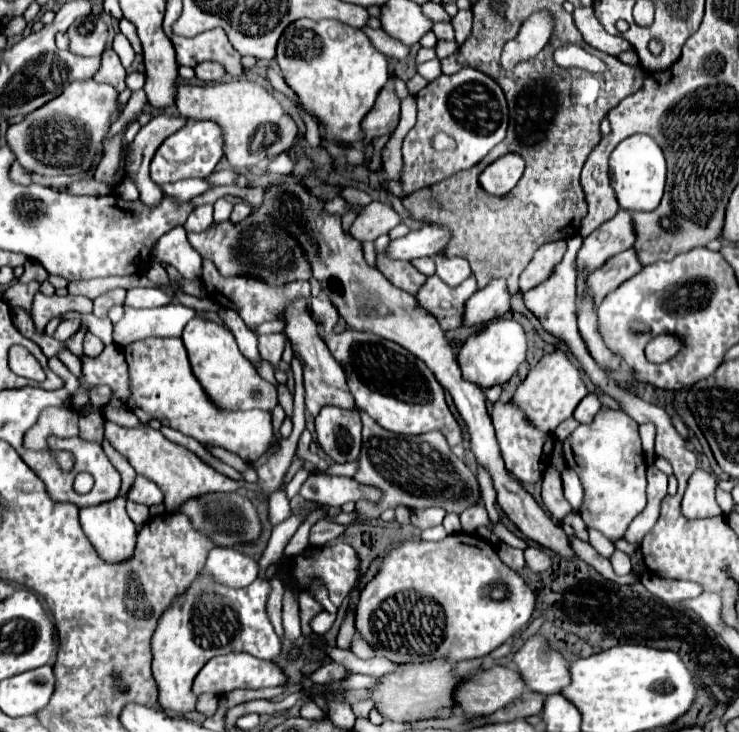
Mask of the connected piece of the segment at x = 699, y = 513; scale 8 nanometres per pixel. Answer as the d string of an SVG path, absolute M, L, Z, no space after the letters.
M696 470L688 482L688 488L682 500L684 516L686 518L708 518L708 516L722 514L714 498L716 486L718 486L718 480L710 472Z

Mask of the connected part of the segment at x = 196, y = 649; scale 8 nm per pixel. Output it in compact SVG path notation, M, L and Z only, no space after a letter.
M198 574L186 594L162 612L152 636L152 674L158 682L158 704L164 710L190 712L196 708L196 696L190 694L192 680L212 656L224 652L246 652L262 660L280 656L280 638L266 614L268 594L270 584L262 578L242 590L230 590L228 586L206 586Z

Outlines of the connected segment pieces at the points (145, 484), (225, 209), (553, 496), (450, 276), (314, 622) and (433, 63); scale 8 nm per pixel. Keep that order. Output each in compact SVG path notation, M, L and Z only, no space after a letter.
M136 476L134 484L128 492L128 500L146 504L146 506L154 506L154 504L162 504L164 496L162 496L162 490L152 480L148 480L144 476Z
M218 200L214 204L214 222L226 222L230 218L232 212L232 204L226 200Z
M554 454L552 462L554 462L554 468L550 468L542 480L542 500L544 500L544 506L548 508L548 512L552 514L552 518L560 522L568 512L572 512L572 506L566 502L566 498L562 494L560 474L566 468L562 454Z
M436 254L434 262L436 262L436 274L448 286L458 286L472 274L470 264L464 258L444 258L442 254Z
M318 612L312 620L310 620L310 628L316 632L316 634L326 634L330 628L332 628L332 624L334 624L334 620L336 620L336 614L330 614L330 612Z
M434 58L434 60L428 60L424 62L420 68L418 68L418 74L420 76L440 76L440 60Z

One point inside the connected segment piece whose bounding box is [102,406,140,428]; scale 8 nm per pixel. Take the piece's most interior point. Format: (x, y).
(125, 417)

